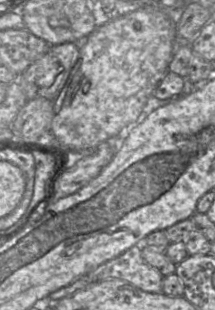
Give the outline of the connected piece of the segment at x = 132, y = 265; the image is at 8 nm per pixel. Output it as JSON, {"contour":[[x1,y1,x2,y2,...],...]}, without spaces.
{"contour":[[137,244,87,274,92,282,105,279,125,280,149,293,161,293,164,276,148,265,142,257,142,246]]}

